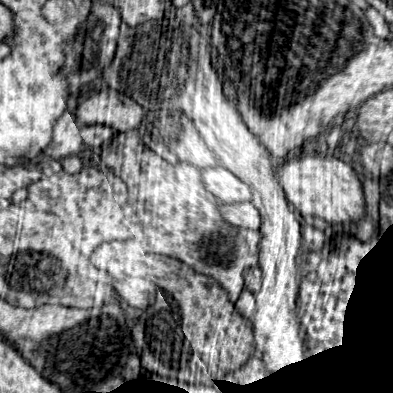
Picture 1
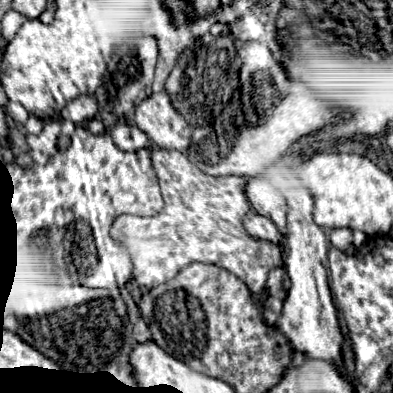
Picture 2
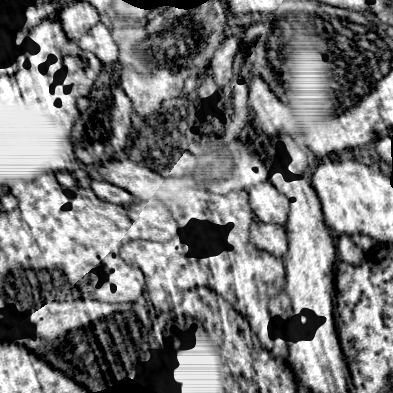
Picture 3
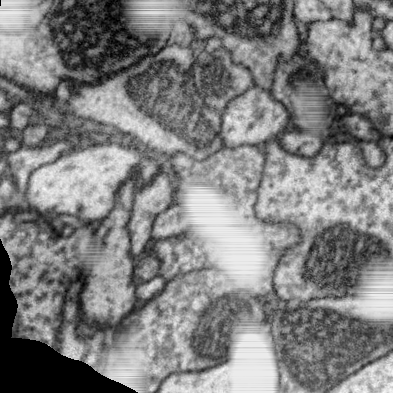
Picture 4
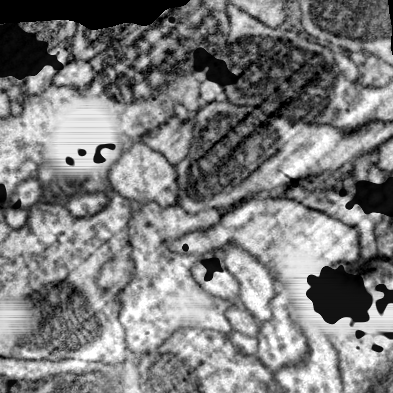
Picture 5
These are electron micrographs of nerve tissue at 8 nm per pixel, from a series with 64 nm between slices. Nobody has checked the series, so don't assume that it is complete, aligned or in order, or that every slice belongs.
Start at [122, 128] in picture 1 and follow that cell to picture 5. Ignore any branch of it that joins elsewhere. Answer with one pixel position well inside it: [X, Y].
[143, 175]

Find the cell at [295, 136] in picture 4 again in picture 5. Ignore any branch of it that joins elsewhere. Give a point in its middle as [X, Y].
[86, 204]

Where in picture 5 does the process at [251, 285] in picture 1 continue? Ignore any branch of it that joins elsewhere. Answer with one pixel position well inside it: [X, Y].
[241, 320]

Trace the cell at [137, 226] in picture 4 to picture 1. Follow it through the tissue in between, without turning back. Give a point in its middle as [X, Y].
[227, 187]

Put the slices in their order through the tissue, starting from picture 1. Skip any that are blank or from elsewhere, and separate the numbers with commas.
1, 3, 2, 4, 5

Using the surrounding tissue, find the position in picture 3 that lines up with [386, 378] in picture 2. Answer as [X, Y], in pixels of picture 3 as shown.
[379, 392]

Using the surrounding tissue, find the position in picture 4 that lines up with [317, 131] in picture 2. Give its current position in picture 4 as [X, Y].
[111, 124]

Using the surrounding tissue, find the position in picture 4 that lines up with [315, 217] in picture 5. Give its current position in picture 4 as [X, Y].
[78, 162]

